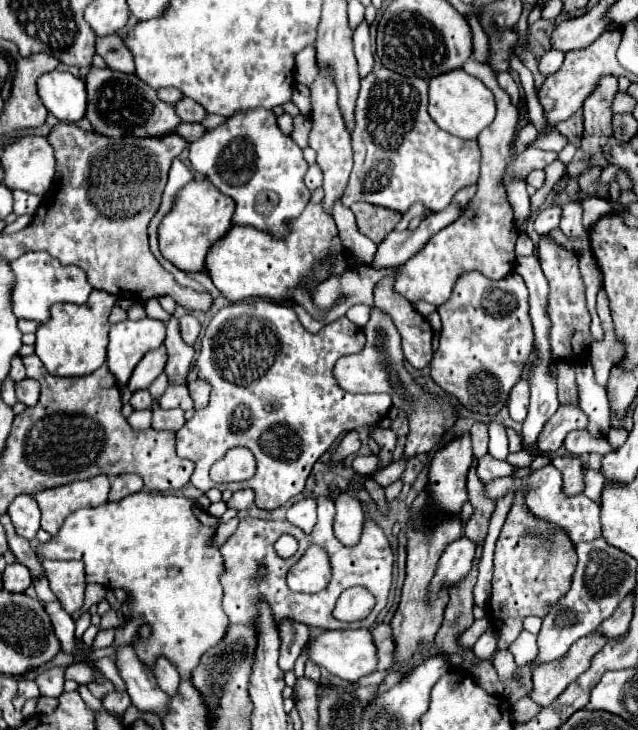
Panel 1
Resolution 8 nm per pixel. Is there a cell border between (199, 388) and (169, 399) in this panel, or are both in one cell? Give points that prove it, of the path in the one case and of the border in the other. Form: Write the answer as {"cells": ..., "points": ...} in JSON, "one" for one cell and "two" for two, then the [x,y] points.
{"cells":"two","points":[[188,385],[191,398],[194,402],[194,408]]}

